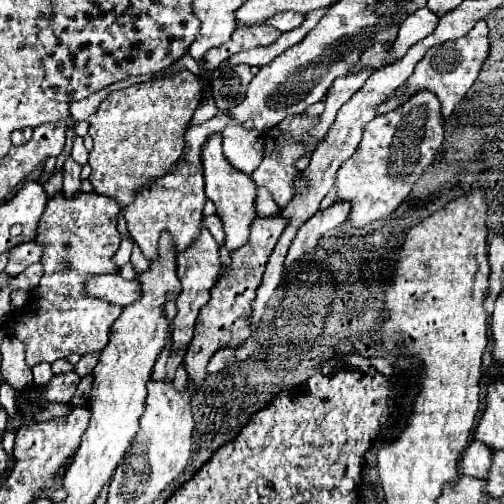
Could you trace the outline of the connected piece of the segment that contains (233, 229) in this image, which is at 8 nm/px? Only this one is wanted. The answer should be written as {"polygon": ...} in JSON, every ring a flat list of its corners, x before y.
{"polygon":[[211,136,209,142,203,146,203,172,205,172,205,194,217,206,217,216,221,218,225,228,223,246,227,248,227,252,235,252,237,248,249,242,249,230,253,220,257,218,255,212,257,186,253,186,253,180,247,174,233,170,233,166,225,162,225,156,221,154,221,136]]}

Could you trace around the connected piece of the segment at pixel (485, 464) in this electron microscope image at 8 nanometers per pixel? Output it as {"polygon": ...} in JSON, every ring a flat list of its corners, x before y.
{"polygon":[[473,440,465,452,467,452,467,460,465,460,465,454,463,454,461,472,467,474,467,476,485,478,491,464,493,464,493,448,489,448,481,440]]}

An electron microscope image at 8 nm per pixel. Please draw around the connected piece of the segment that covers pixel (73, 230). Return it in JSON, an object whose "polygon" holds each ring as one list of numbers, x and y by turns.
{"polygon":[[83,192,77,194,77,198,65,200,63,194,57,194,57,198,51,198,47,202,47,208,41,216,41,222,37,226,37,238,35,242,43,248,41,264,43,264,43,276,37,286,37,290,31,292,31,314,25,314,21,322,13,328,13,334,25,344,25,362,29,366,37,366,41,362,53,364,59,358,65,358,73,352,87,354,95,350,103,350,109,340,109,328,119,318,123,306,111,304,105,300,89,298,85,296,85,280,89,274,113,274,117,272,115,264,111,262,111,256,117,252,121,244,121,234,117,232,117,216,121,208,119,204,103,194,97,192]]}

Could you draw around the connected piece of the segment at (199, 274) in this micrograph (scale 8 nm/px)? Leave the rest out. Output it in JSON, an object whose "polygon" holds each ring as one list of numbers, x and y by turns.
{"polygon":[[203,228,201,236,195,240,193,246,189,246,189,250,177,254,177,276,181,280,181,292,175,298,177,304,177,316,173,318,173,328,171,328,171,338,173,338,173,350,185,350,187,344,193,338,193,326,195,326,195,318,199,314,199,308,203,304,207,304,209,300,209,292,215,286,217,278,221,274,221,260,219,260,219,246,217,242,213,242,213,236]]}

